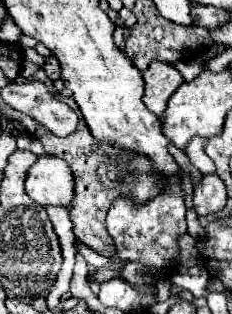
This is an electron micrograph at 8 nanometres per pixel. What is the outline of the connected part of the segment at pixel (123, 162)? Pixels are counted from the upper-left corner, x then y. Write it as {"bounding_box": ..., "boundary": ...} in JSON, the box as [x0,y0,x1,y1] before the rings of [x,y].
{"bounding_box":[24,121,158,257],"boundary":[[[24,121],[24,127],[32,137],[36,137],[44,145],[48,155],[64,159],[74,173],[76,197],[74,197],[74,205],[70,205],[70,219],[74,223],[76,239],[106,257],[114,257],[114,243],[106,233],[106,213],[112,205],[112,199],[122,193],[134,193],[134,197],[138,197],[140,201],[158,193],[158,177],[154,177],[154,171],[150,171],[150,161],[146,161],[146,157],[138,157],[136,153],[134,155],[122,153],[112,145],[94,141],[84,121],[80,121],[78,129],[66,139],[52,135],[44,127],[40,129],[36,121],[30,123]]]}

